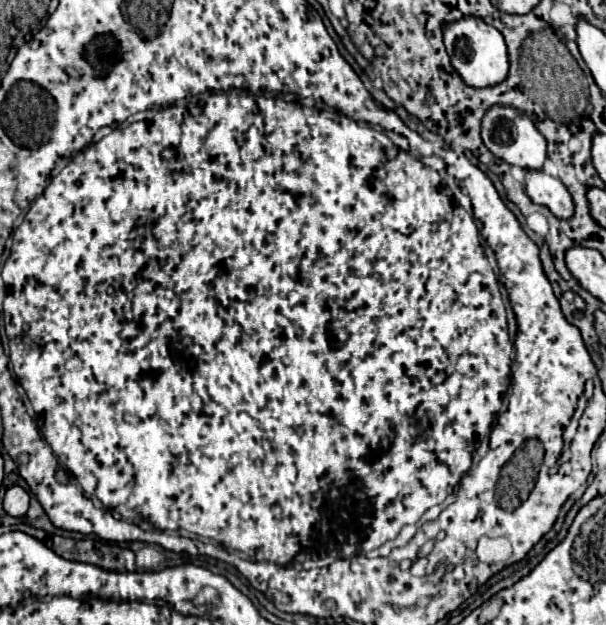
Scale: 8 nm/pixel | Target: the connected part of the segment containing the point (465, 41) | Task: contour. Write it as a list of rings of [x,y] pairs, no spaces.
[[[470,16],[470,18],[462,18],[458,22],[446,24],[444,26],[444,44],[446,44],[454,70],[460,74],[460,78],[468,86],[486,88],[486,86],[496,86],[498,82],[504,82],[508,78],[510,60],[508,60],[506,42],[494,26],[482,22],[480,18]]]

